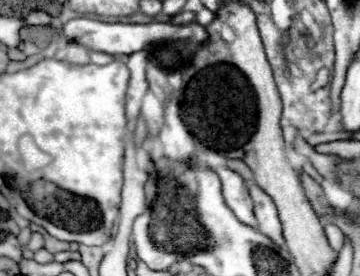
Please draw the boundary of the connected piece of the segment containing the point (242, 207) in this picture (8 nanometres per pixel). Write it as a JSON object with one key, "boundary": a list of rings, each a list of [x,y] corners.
{"boundary":[[[218,167],[216,173],[222,179],[222,193],[224,193],[226,205],[234,211],[234,215],[242,223],[256,227],[256,217],[254,217],[254,211],[252,211],[252,199],[248,195],[244,179],[238,173],[234,173],[230,169],[222,169],[222,167]]]}

